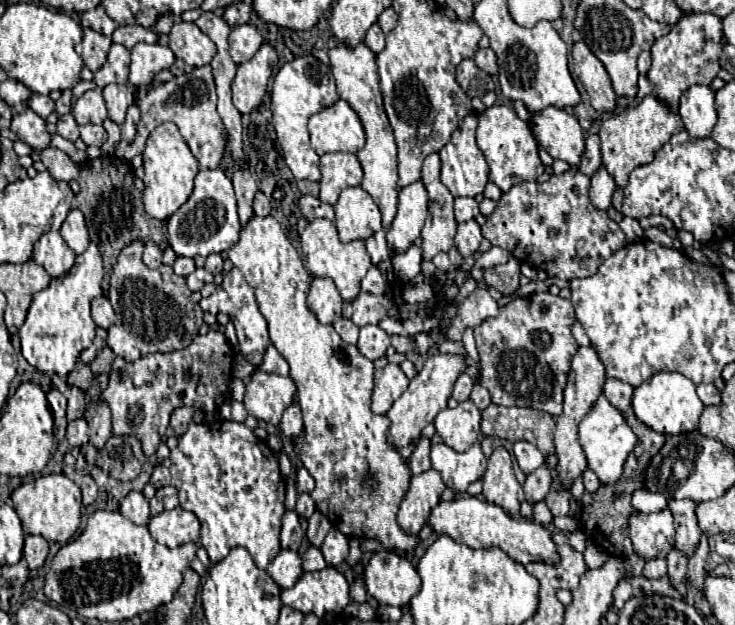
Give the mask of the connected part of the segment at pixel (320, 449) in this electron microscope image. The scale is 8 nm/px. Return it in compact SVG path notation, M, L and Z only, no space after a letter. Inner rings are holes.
M271 214L265 218L253 216L247 226L241 228L239 242L229 250L229 260L255 288L259 310L269 324L269 338L277 352L291 366L291 380L297 386L297 398L303 410L301 462L315 478L315 490L311 492L311 498L315 500L317 510L323 512L329 522L349 538L375 538L387 550L411 554L419 540L417 536L405 534L397 524L397 510L409 490L411 470L399 452L387 442L387 430L391 424L389 418L377 416L369 408L373 392L373 362L363 358L357 346L345 344L333 326L319 324L315 314L307 308L305 300L311 276L305 270L299 252L287 240L281 224Z

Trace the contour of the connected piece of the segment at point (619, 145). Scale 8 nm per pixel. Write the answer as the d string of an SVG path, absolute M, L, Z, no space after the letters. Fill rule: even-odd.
M645 96L643 102L633 108L625 110L621 114L615 114L607 120L603 120L601 130L599 130L599 140L601 140L601 156L603 156L603 166L615 180L617 188L627 186L627 178L633 168L649 164L655 158L655 152L673 136L681 130L681 118L677 112L673 112L665 102L657 100L655 96Z

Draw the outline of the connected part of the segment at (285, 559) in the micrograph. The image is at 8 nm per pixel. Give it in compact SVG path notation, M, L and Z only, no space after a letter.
M281 550L279 556L267 566L267 574L281 588L291 588L299 580L299 576L303 574L299 554L293 552L293 550Z

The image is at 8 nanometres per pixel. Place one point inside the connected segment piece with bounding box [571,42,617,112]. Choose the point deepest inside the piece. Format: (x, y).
(586, 67)

